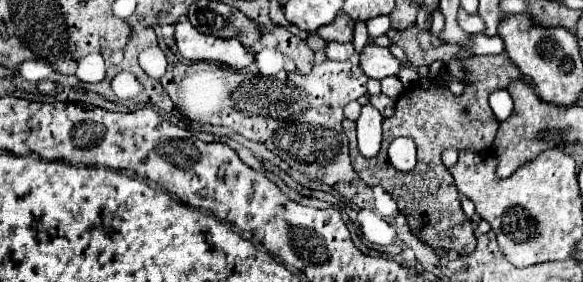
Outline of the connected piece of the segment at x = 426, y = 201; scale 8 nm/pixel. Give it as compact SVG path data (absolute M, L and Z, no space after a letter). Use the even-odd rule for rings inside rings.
M506 54L498 56L474 56L462 60L468 70L466 90L462 96L454 96L442 82L430 86L428 90L414 86L406 90L396 102L396 114L384 120L384 140L376 158L368 160L360 154L356 146L356 122L344 120L344 132L350 140L350 158L358 176L368 186L382 186L398 204L398 210L406 216L410 230L428 246L440 250L454 250L458 254L470 254L476 248L476 234L472 220L464 214L458 188L454 186L452 174L442 164L442 152L450 146L458 150L486 150L492 146L498 120L488 106L488 96L494 90L510 86L520 78L520 70L508 60ZM398 136L414 138L418 146L418 164L412 172L400 172L388 162L388 146Z

